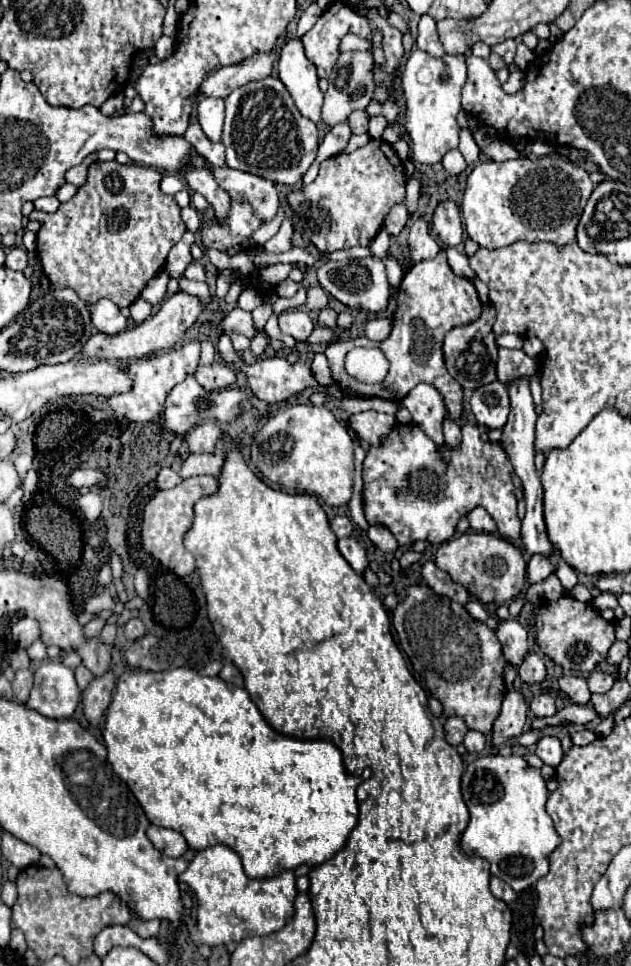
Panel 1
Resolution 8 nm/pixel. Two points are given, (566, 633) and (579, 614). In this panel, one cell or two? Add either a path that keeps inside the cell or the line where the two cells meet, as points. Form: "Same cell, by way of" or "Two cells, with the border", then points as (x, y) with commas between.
Same cell, by way of (575, 625)

